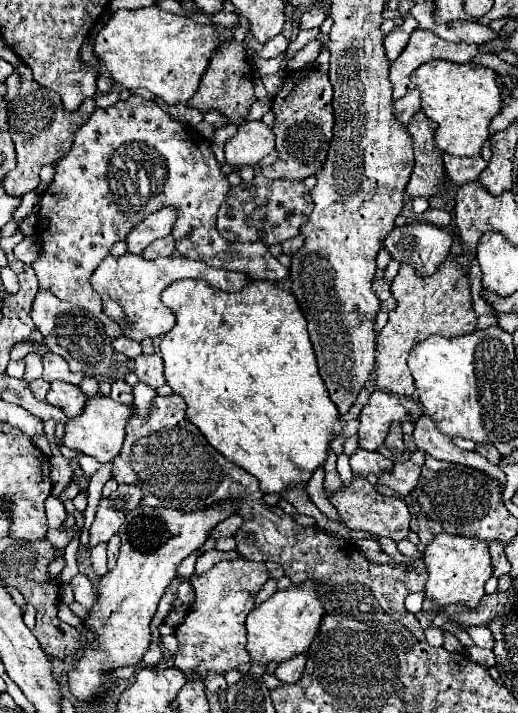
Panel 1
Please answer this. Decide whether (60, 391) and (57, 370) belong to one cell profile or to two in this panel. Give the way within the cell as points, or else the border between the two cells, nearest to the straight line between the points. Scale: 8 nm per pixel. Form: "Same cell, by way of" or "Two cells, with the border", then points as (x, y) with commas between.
Two cells, with the border (50, 384), (53, 383), (53, 381), (65, 381), (65, 383), (72, 383), (73, 385), (80, 386)

